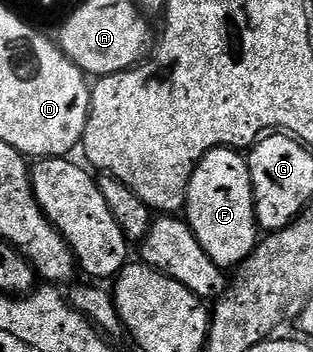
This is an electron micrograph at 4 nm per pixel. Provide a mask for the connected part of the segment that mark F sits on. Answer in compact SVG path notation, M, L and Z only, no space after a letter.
M214 148L196 166L186 191L184 219L194 236L204 246L204 254L223 270L237 269L251 256L260 239L258 221L254 219L254 191L250 166L241 151Z

